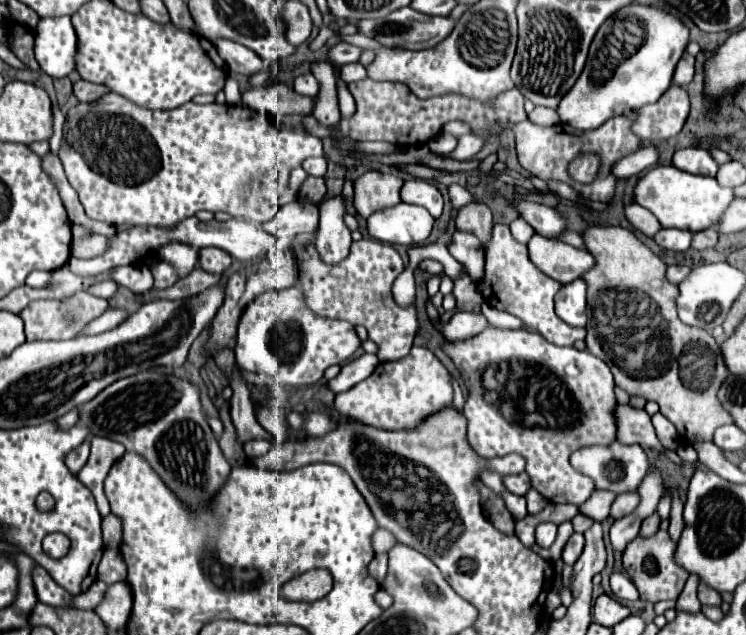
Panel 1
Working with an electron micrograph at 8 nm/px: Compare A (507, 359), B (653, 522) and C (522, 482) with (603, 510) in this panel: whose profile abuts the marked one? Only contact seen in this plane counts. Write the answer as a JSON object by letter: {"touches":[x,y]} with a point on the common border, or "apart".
{"A":{"touches":[588,498]},"B":"apart","C":"apart"}

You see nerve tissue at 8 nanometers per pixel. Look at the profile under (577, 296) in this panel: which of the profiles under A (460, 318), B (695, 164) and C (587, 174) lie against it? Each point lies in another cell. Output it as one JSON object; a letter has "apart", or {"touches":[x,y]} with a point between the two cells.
{"A":"apart","B":"apart","C":"apart"}

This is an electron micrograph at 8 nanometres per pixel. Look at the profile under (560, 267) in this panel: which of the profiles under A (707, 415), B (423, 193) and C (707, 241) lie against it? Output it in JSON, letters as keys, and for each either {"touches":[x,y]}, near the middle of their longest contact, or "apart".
{"A":{"touches":[595,261]},"B":"apart","C":"apart"}

